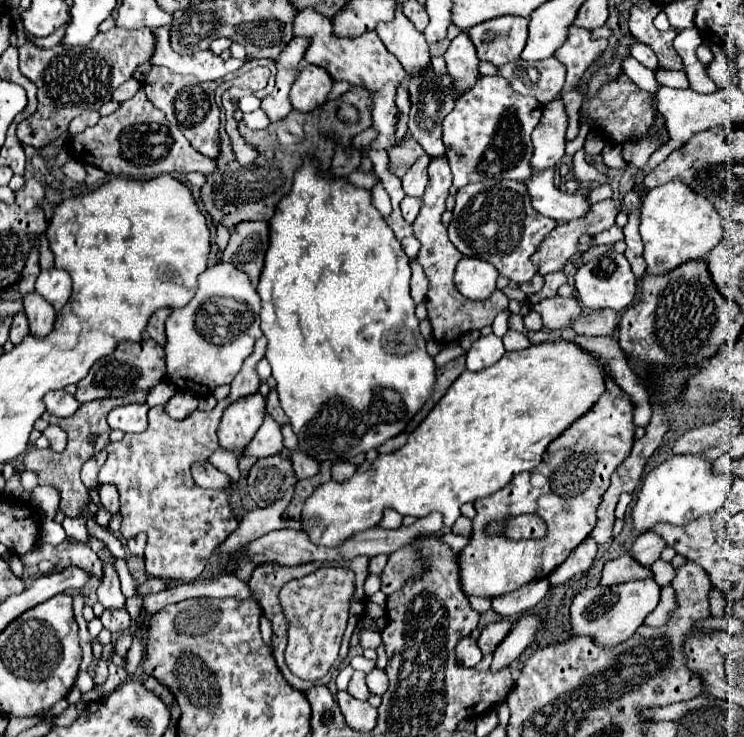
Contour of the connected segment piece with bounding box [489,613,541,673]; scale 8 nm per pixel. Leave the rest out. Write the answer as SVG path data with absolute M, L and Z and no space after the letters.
M533 613L521 617L519 623L515 625L515 629L495 649L493 663L489 669L495 673L495 671L501 671L503 667L511 665L515 659L519 659L521 653L525 651L525 647L529 647L535 641L535 635L539 633L539 625L541 625L541 621Z

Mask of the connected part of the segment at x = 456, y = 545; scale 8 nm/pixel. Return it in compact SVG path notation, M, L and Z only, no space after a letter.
M443 533L439 539L441 539L443 543L447 543L449 547L453 547L456 555L461 553L461 549L463 549L469 541L467 537L461 537L461 535L455 535L455 533Z

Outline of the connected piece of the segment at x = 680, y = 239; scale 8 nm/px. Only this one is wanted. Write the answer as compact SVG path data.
M669 181L667 185L651 189L643 197L639 233L643 239L643 259L647 263L645 273L665 275L687 261L703 259L721 241L723 227L711 201L687 189L681 181Z

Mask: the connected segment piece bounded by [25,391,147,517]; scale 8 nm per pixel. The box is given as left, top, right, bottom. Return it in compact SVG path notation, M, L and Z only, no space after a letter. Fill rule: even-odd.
M137 391L137 393L131 393L131 395L125 395L121 399L99 399L99 401L89 401L89 403L83 403L71 417L53 417L49 413L45 412L43 417L53 423L53 425L59 425L65 433L67 433L67 449L63 453L55 453L51 449L33 449L25 455L25 467L29 471L37 471L39 473L39 485L51 485L51 487L57 487L61 491L61 511L67 515L67 517L75 517L79 513L79 507L87 513L87 505L85 501L89 499L89 493L87 493L87 487L81 483L79 479L79 471L81 471L81 465L83 461L87 461L87 457L91 457L91 453L97 453L101 449L105 449L105 445L109 443L109 425L107 425L107 415L109 411L113 411L115 407L119 405L125 405L125 403L143 403L147 397L147 391Z

